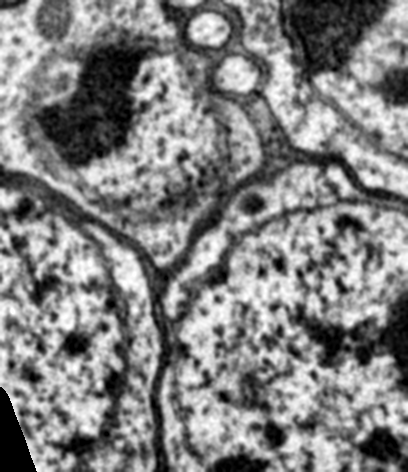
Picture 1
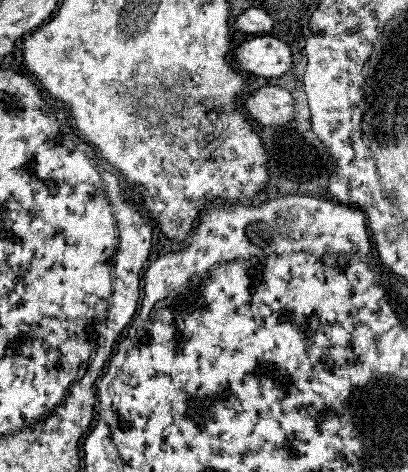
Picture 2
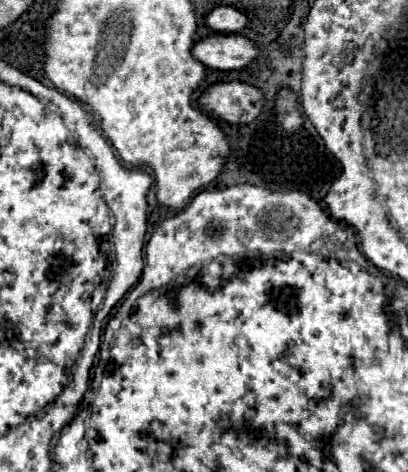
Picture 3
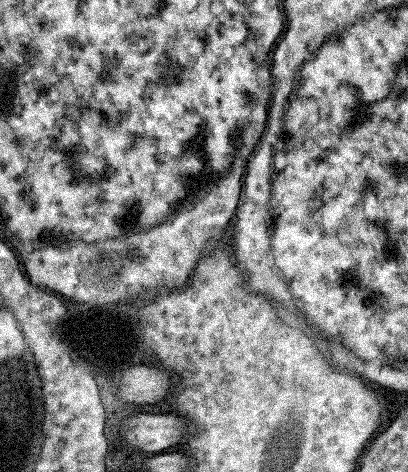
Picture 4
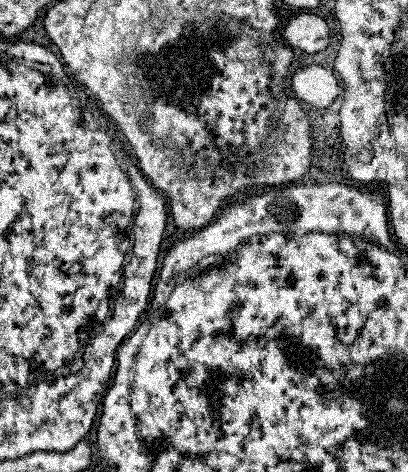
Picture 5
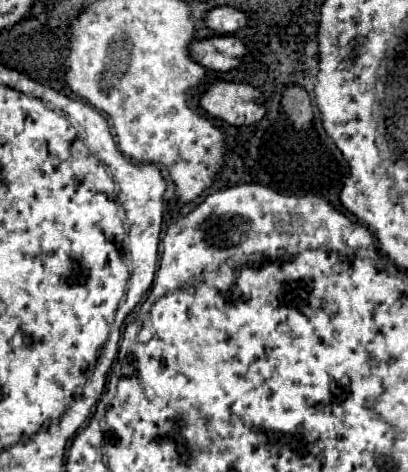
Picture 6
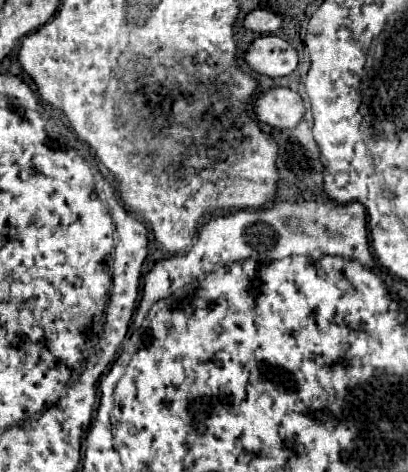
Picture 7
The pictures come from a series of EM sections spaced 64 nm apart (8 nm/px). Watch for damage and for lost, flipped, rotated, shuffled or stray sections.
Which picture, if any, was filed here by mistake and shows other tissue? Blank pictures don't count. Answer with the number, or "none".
none

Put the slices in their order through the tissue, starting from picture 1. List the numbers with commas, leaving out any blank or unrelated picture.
1, 5, 7, 2, 4, 3, 6

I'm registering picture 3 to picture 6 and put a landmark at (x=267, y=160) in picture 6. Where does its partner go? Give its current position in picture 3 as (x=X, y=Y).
(x=256, y=160)

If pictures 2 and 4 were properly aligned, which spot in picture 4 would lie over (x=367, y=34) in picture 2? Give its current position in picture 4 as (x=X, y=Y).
(x=47, y=466)

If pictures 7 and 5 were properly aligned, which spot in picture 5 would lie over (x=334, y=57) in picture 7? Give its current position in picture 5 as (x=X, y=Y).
(x=362, y=34)

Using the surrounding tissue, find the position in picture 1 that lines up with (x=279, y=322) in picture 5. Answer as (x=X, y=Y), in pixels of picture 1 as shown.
(x=288, y=309)

